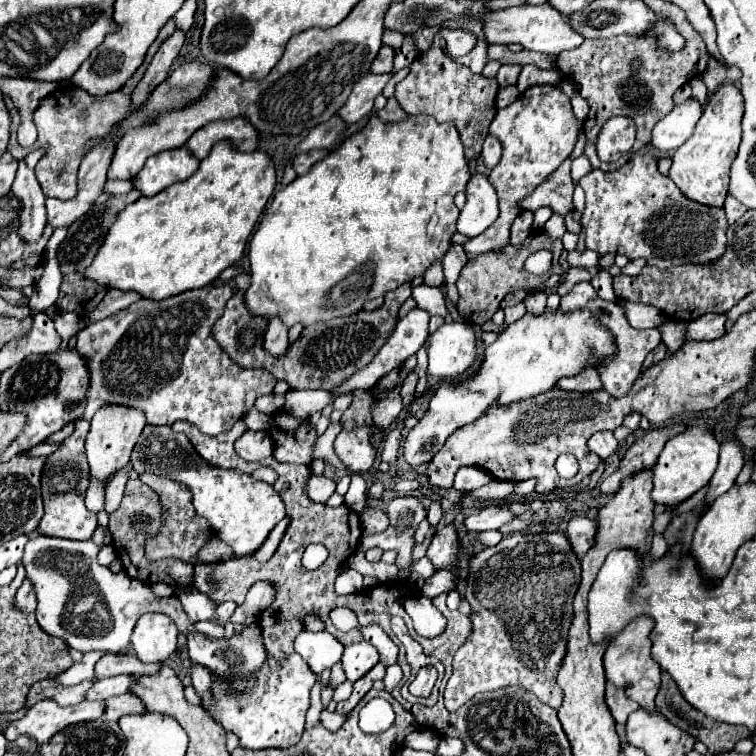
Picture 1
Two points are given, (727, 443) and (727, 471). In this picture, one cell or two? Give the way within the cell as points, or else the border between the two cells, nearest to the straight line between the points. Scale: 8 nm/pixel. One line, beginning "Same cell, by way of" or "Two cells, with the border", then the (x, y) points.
Same cell, by way of (731, 470)

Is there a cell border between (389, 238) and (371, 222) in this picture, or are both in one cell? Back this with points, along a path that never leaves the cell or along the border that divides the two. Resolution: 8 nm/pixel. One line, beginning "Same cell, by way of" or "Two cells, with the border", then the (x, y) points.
Same cell, by way of (391, 235)

